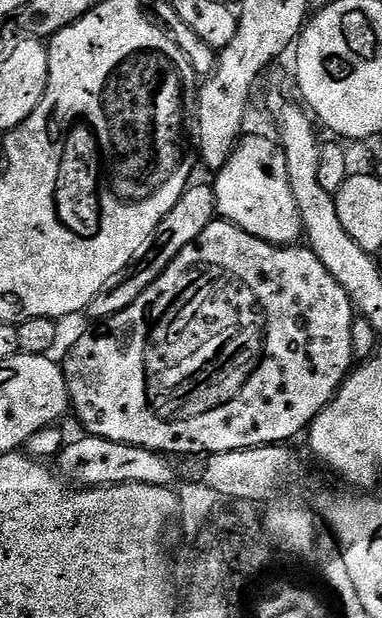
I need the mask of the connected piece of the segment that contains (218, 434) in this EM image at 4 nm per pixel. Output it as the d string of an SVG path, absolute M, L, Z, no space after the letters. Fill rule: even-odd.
M217 220L211 222L122 312L118 312L113 318L105 318L93 330L88 330L68 350L68 355L62 358L62 369L66 388L68 389L68 401L71 413L76 413L76 418L85 426L87 433L94 438L105 438L115 442L125 442L131 446L141 446L147 450L159 450L165 456L172 454L225 454L235 450L245 450L255 446L275 446L277 444L291 443L291 438L296 438L305 433L318 417L321 410L336 397L337 390L344 383L354 366L352 356L352 319L354 311L350 296L326 272L322 260L314 256L314 252L300 244L287 246L273 246L271 242L250 236L242 228L238 228L233 222Z

